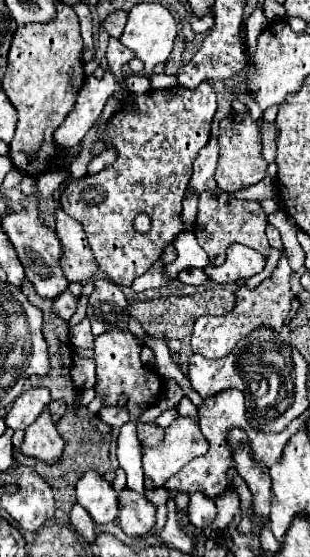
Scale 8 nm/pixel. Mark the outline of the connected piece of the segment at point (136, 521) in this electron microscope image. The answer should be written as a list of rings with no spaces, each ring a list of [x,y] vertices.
[[[123,489],[119,493],[119,527],[129,537],[139,537],[149,533],[155,525],[155,505],[147,501],[141,493]]]

